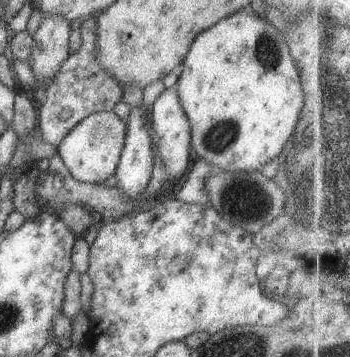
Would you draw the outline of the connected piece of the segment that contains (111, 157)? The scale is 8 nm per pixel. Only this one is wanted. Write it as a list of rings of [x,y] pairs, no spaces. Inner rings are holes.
[[[98,111],[83,118],[56,147],[68,172],[83,183],[103,183],[115,174],[125,141],[125,121],[113,111]]]

